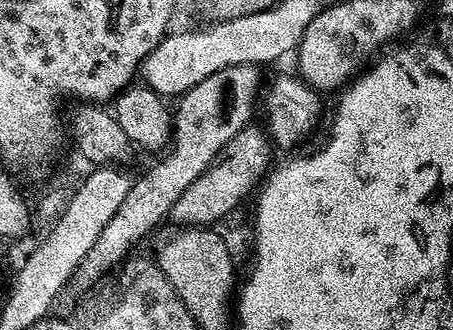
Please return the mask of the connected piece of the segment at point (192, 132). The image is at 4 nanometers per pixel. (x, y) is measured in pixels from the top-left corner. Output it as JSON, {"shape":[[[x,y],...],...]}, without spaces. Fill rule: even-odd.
{"shape":[[[243,65],[240,67],[227,67],[224,71],[217,71],[204,81],[197,83],[195,87],[190,88],[185,95],[177,100],[178,108],[172,111],[172,146],[169,148],[170,155],[163,154],[158,164],[151,169],[147,175],[142,175],[139,179],[133,180],[132,187],[128,191],[127,197],[120,204],[112,219],[108,221],[104,229],[100,229],[100,235],[88,249],[88,253],[80,261],[80,265],[72,273],[72,277],[58,291],[56,300],[57,310],[70,311],[82,297],[89,293],[90,289],[97,285],[110,270],[117,268],[133,252],[134,246],[157,225],[161,219],[165,220],[170,214],[170,210],[176,205],[180,193],[204,173],[204,169],[210,167],[210,163],[240,133],[242,128],[251,122],[250,114],[254,111],[254,94],[258,91],[258,71],[259,68],[254,65]]]}

